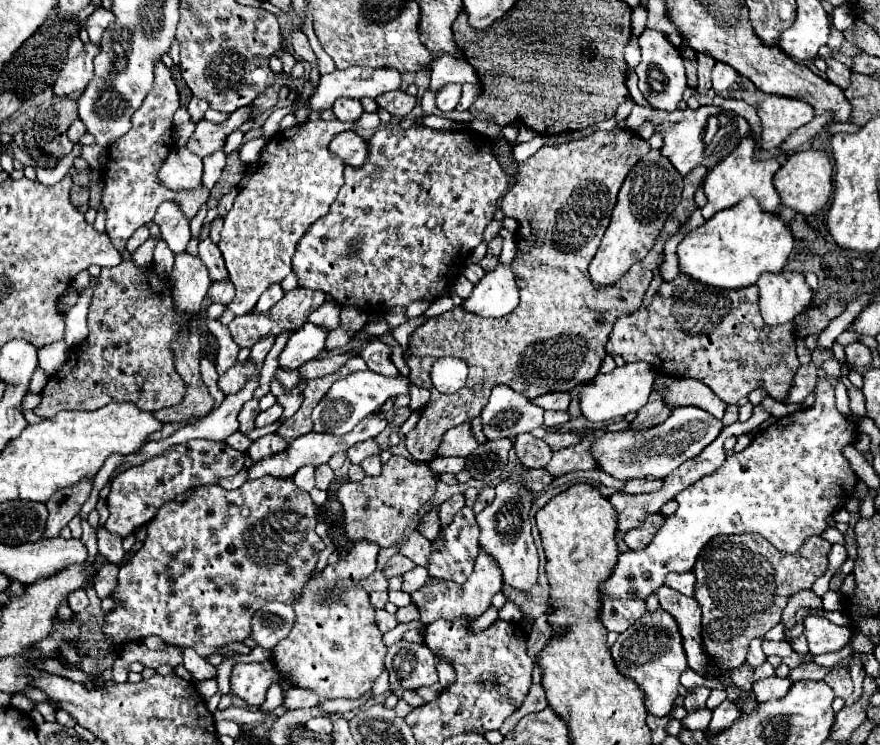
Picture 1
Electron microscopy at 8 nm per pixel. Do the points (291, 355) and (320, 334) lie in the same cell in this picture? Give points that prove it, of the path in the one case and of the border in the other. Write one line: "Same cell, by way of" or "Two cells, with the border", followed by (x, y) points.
Same cell, by way of (296, 346)

